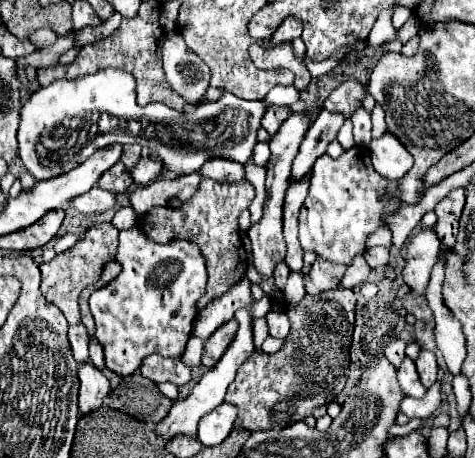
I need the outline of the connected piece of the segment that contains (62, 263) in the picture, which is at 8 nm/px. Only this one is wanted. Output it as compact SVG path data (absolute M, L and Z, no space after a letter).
M102 223L100 227L90 227L84 237L68 251L58 253L52 261L40 263L42 273L42 295L46 301L58 305L70 325L78 323L78 293L100 279L102 267L114 259L118 247L119 230L112 223Z

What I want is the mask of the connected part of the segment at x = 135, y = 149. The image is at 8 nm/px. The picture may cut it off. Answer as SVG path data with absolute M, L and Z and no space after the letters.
M136 143L124 147L124 151L122 151L122 159L120 159L120 161L126 165L126 169L132 169L132 167L138 163L138 159L140 159L140 149L142 149L142 147L136 145Z

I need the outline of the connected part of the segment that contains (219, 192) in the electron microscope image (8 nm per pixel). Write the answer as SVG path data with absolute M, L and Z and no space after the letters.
M204 179L198 185L198 191L182 203L178 209L174 207L154 207L146 215L142 215L138 229L154 243L170 243L174 239L186 239L196 243L202 249L202 257L208 271L206 293L198 299L198 309L202 309L208 301L224 295L236 281L246 275L246 251L240 241L238 231L238 215L250 207L254 199L254 187L242 179L238 183L218 183L212 179Z

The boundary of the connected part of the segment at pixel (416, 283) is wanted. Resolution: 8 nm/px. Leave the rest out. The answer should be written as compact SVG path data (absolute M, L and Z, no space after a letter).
M424 229L408 241L406 267L402 271L402 277L404 283L410 285L414 293L424 295L426 285L430 281L430 271L438 259L438 251L440 251L440 241L432 229Z

